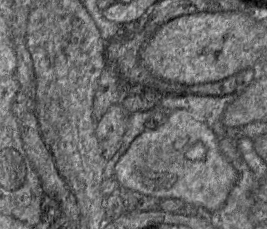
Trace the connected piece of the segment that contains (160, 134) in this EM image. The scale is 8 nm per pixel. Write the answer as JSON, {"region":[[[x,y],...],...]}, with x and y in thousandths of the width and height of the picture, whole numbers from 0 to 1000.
{"region":[[[663,476],[625,498],[614,541],[577,568],[543,563],[498,611],[434,712],[427,777],[446,795],[453,830],[513,834],[599,873],[678,869],[734,908],[760,908],[794,930],[843,891],[891,782],[891,755],[824,659],[820,616],[798,568],[730,498]]]}

